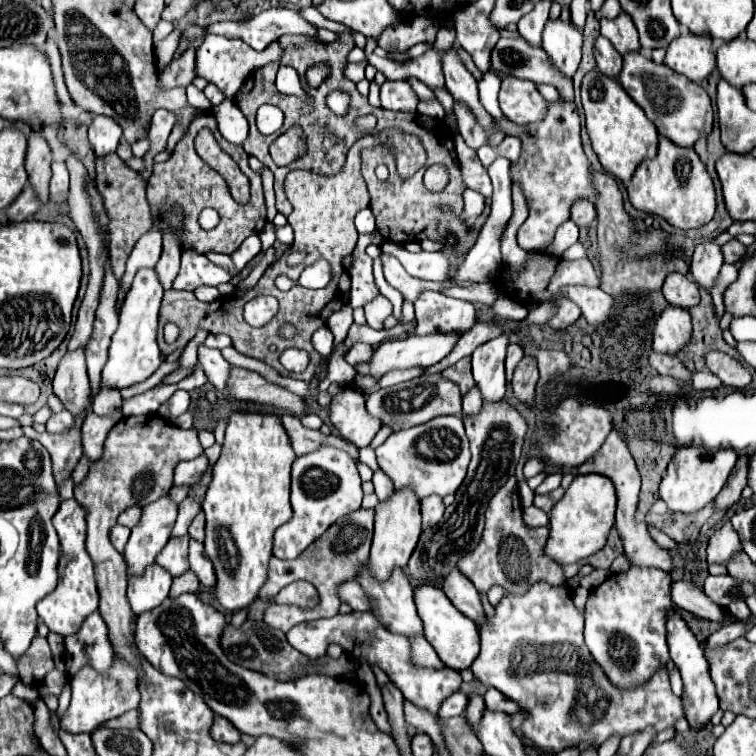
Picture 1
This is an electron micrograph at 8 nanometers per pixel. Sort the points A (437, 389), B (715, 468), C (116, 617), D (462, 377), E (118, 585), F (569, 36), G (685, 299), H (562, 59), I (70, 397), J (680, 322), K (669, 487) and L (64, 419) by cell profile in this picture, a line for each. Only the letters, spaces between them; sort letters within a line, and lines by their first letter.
A
B K
C E
D
F H
G
I
J
L

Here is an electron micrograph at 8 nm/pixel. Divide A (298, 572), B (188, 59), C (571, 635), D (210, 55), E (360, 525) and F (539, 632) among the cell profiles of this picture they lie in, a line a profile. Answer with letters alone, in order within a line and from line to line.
A E
B
C F
D

